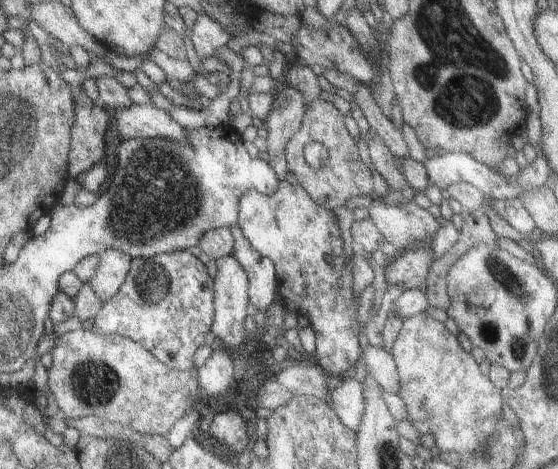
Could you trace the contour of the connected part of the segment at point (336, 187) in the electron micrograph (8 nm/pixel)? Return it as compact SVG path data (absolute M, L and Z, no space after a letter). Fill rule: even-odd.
M316 97L307 102L306 112L303 114L298 130L286 142L284 156L287 171L292 172L306 194L318 206L327 211L342 208L349 198L358 194L368 196L372 194L372 174L366 164L362 162L356 151L356 143L344 127L342 114L330 102ZM309 142L320 142L328 149L328 161L324 168L314 170L302 157L302 148Z

